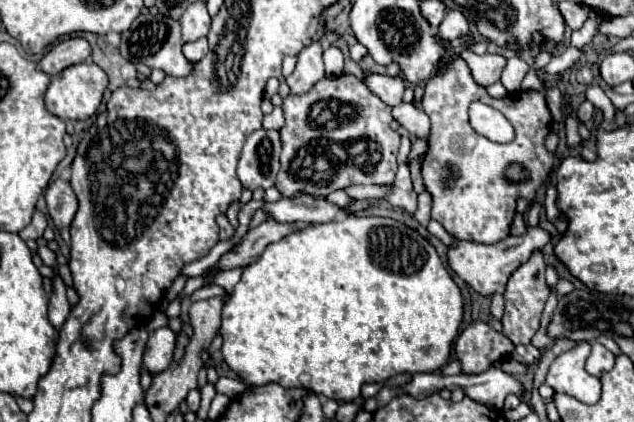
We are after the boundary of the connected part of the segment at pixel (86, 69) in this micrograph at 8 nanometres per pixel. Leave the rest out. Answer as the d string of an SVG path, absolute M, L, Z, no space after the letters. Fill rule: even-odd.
M85 60L81 64L73 64L61 70L59 74L51 76L51 84L45 92L45 106L51 114L63 120L65 118L67 120L87 120L99 110L105 88L107 88L107 74L93 60Z

